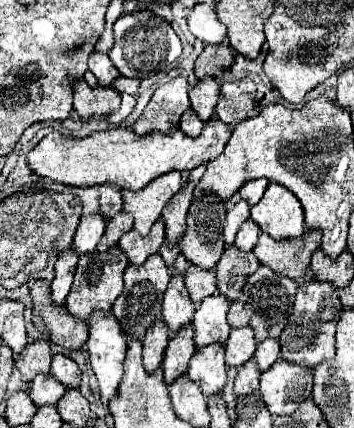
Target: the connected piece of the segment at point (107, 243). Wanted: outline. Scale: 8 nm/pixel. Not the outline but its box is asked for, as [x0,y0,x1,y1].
[98,213,134,251]

